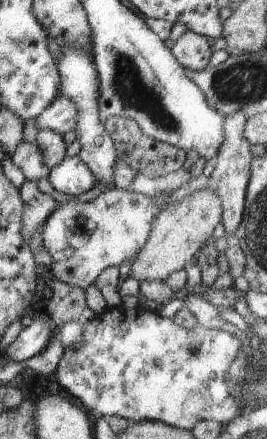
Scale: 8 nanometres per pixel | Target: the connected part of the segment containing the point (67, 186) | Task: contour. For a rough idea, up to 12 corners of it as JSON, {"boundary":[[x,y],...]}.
{"boundary":[[78,155],[64,157],[47,178],[62,194],[84,194],[99,183]]}

